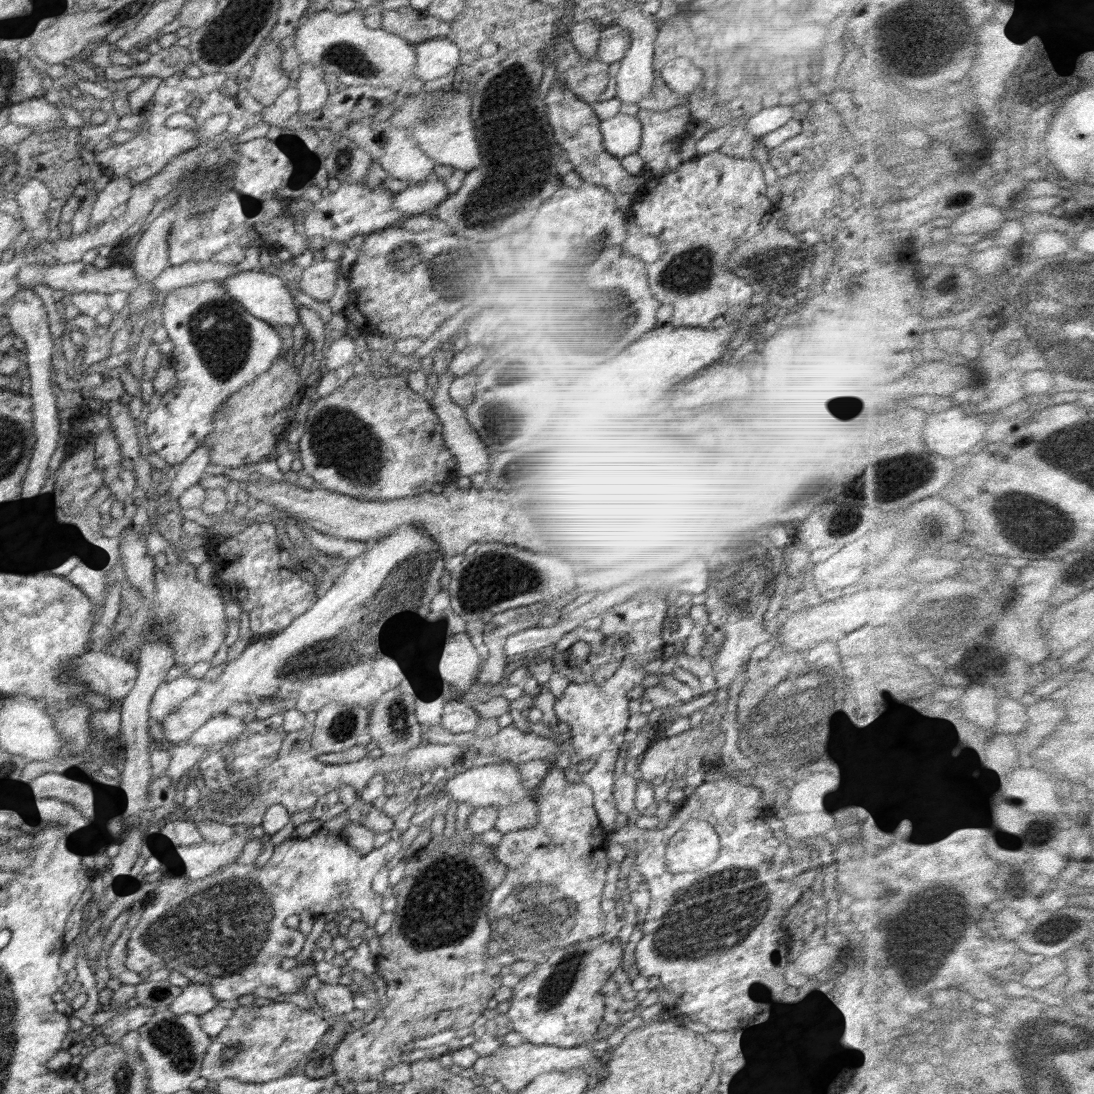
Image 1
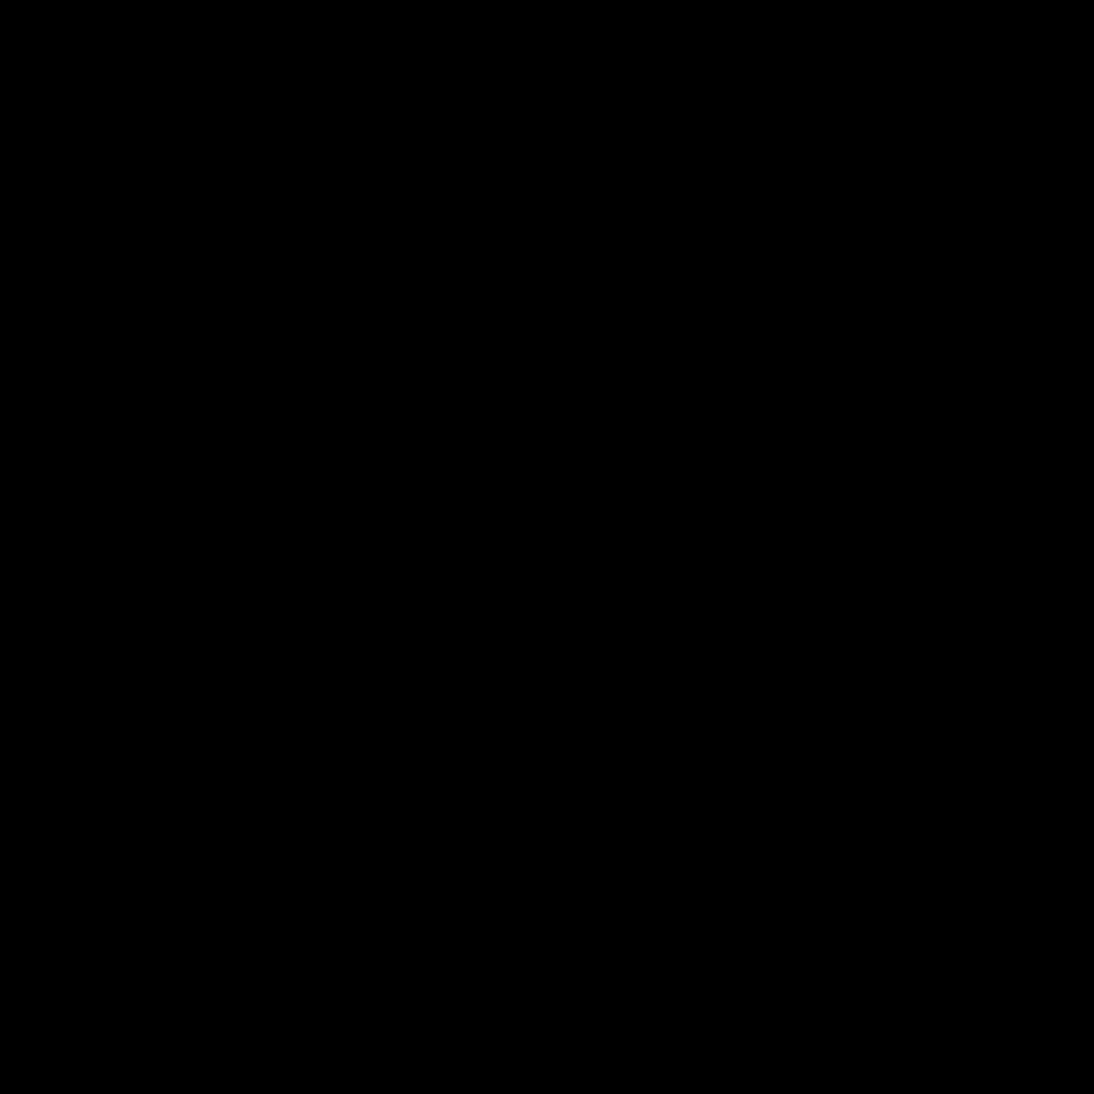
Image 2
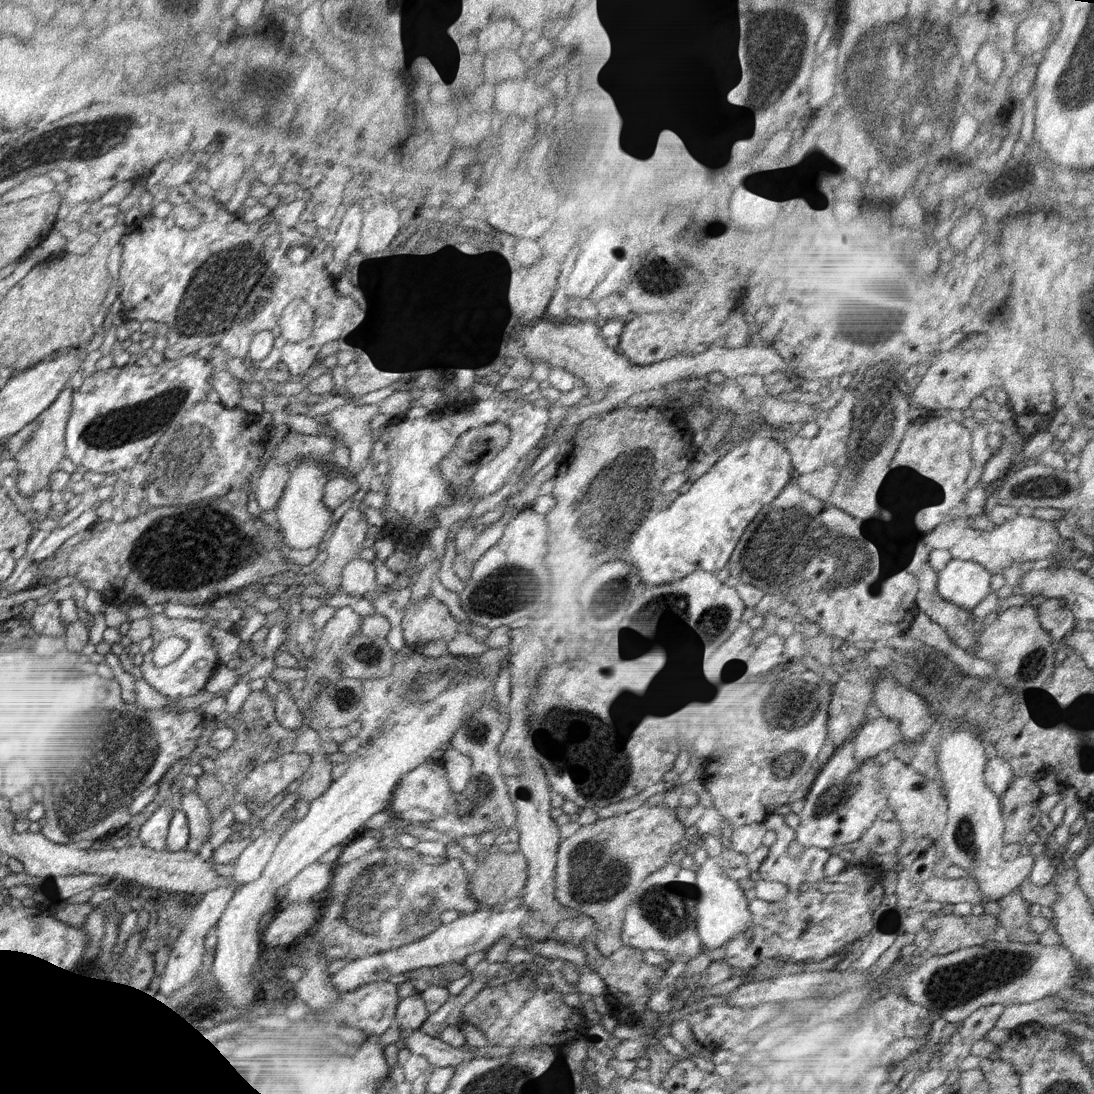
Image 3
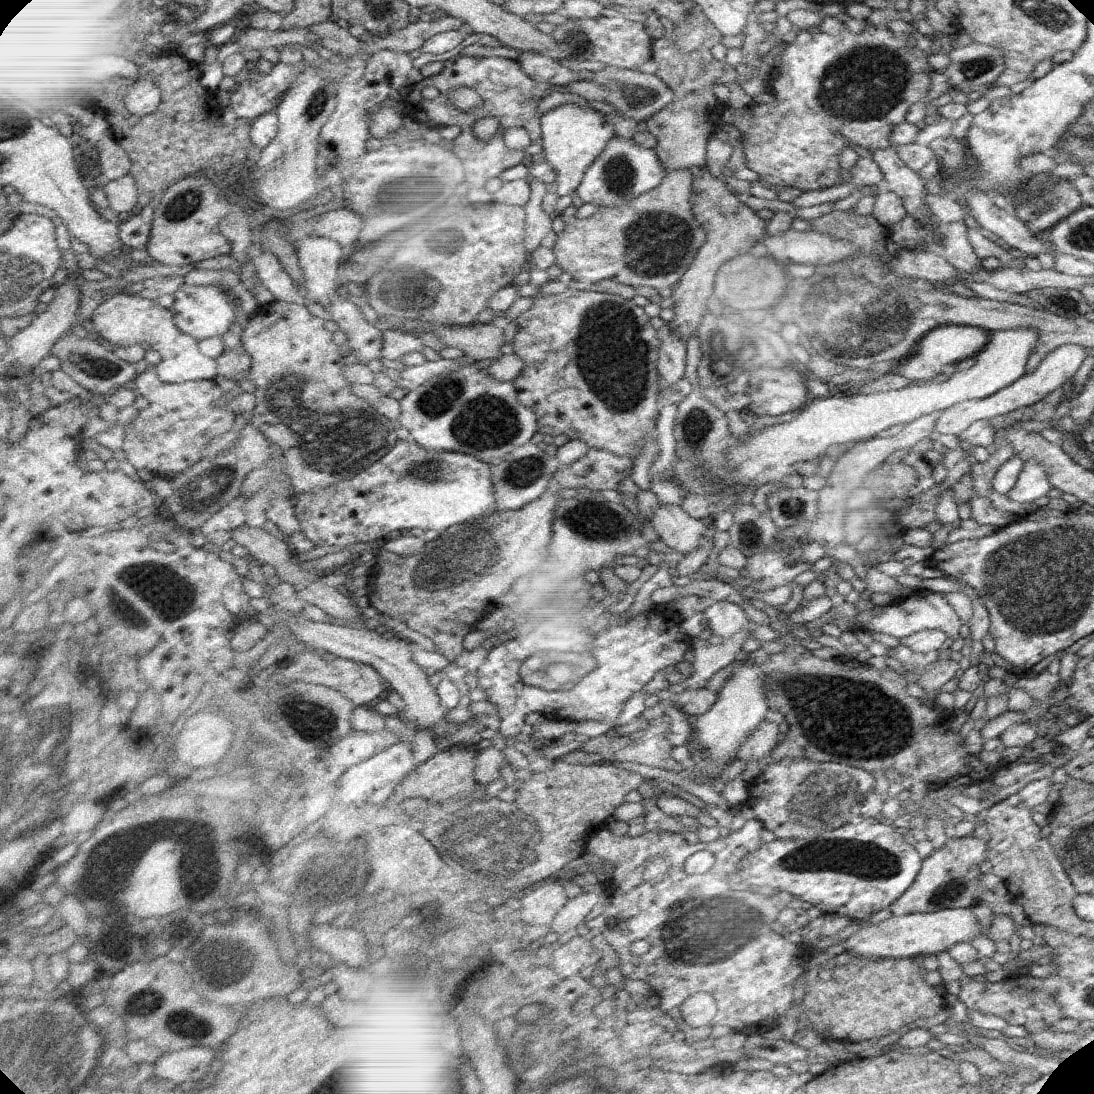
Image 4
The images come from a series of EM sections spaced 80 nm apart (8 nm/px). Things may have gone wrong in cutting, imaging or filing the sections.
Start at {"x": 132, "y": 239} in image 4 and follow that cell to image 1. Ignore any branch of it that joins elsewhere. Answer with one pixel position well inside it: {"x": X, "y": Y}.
{"x": 612, "y": 40}

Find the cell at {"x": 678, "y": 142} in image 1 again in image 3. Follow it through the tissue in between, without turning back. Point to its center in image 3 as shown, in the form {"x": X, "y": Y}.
{"x": 1021, "y": 539}

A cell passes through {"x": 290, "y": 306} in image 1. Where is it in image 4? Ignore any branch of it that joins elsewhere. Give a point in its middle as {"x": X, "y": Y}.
{"x": 574, "y": 136}

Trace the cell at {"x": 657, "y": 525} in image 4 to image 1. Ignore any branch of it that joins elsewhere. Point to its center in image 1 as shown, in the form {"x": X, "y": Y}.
{"x": 456, "y": 661}

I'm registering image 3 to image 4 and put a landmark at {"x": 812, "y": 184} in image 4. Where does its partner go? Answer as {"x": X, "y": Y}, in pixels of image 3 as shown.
{"x": 491, "y": 993}

